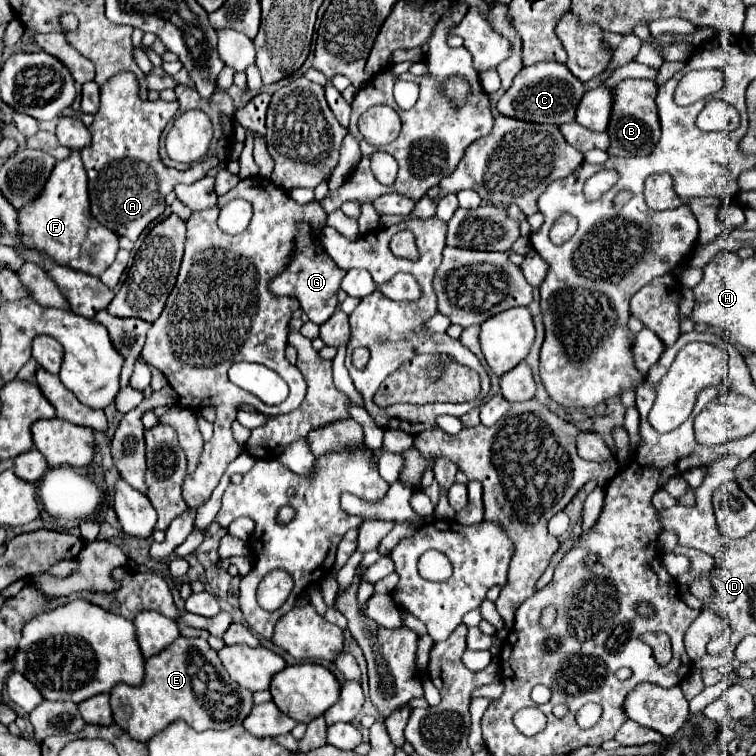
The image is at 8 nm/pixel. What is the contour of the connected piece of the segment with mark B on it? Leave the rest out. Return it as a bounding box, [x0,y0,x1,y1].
[608,79,660,155]

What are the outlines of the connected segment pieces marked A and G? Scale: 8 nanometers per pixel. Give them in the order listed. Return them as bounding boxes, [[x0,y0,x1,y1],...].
[[80,71,216,241],[270,225,346,325]]

